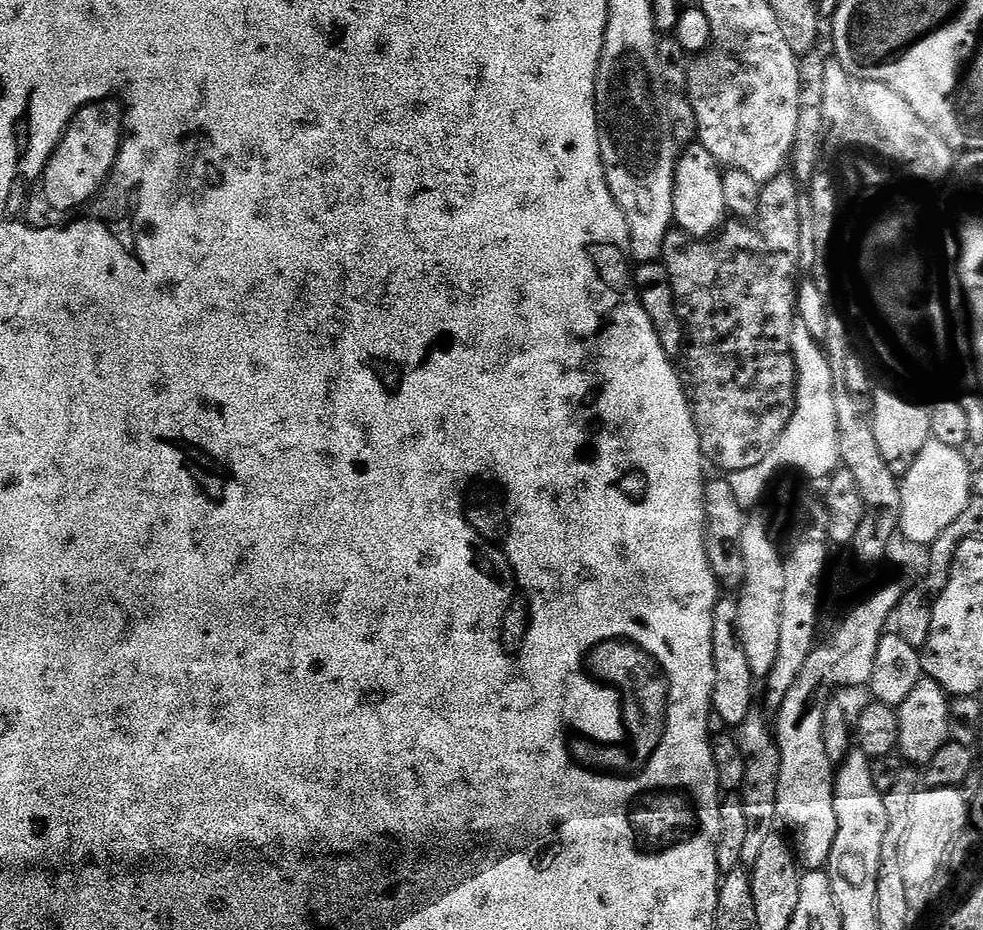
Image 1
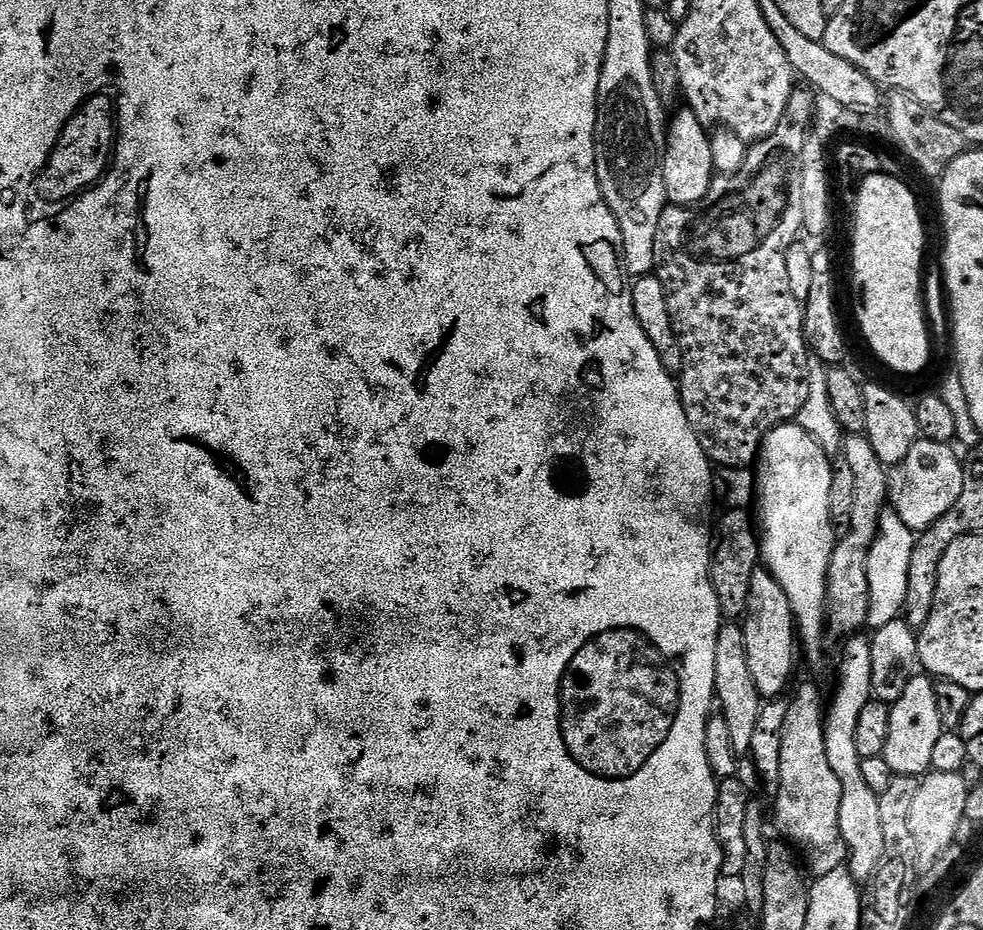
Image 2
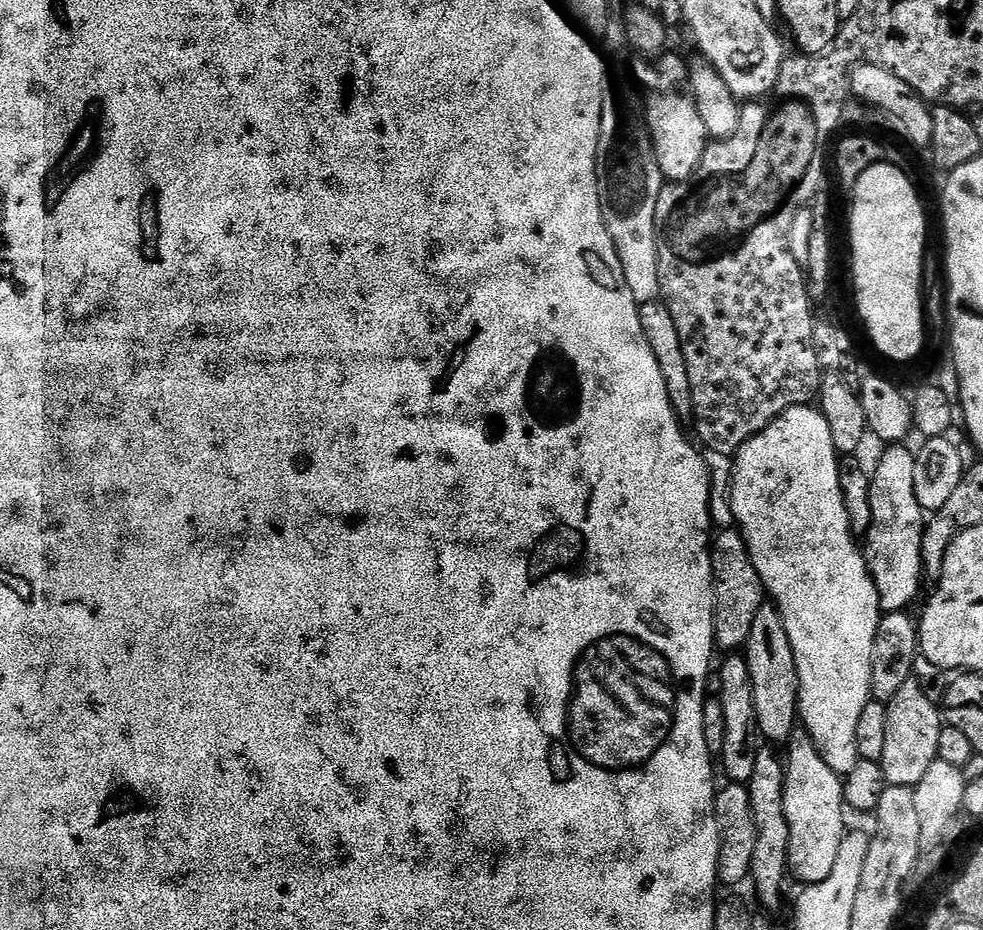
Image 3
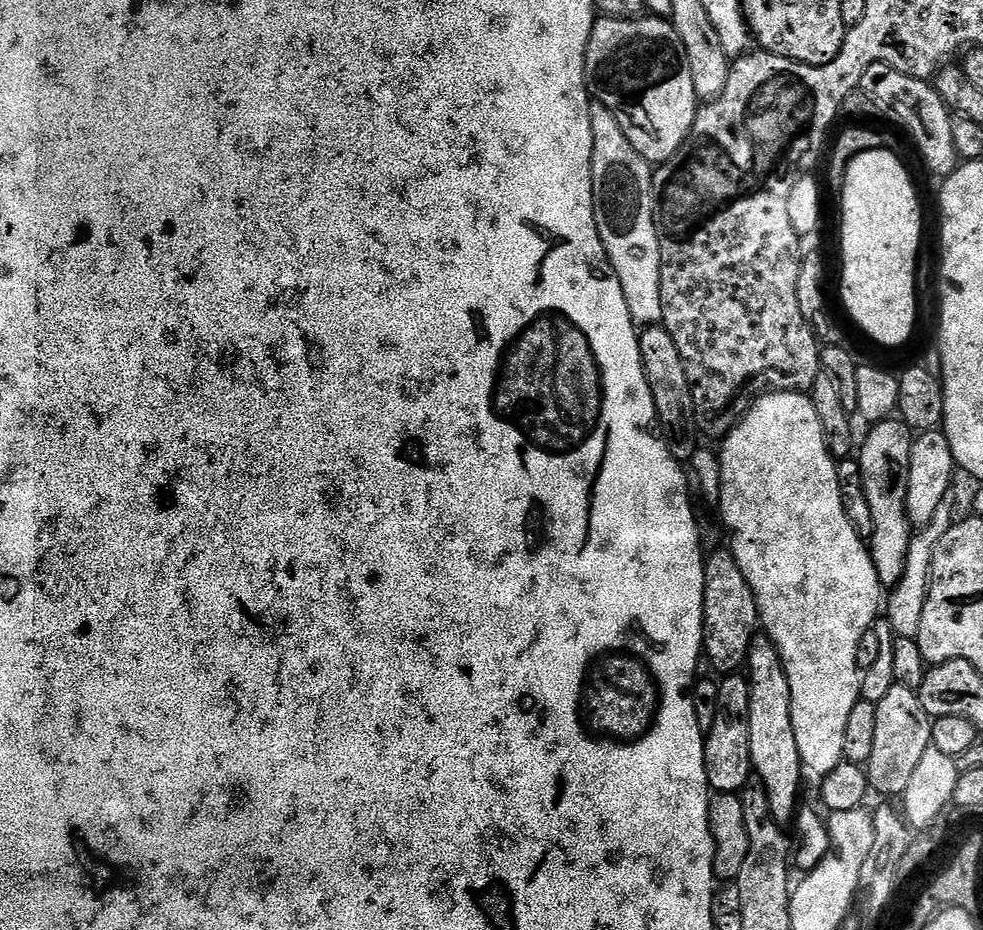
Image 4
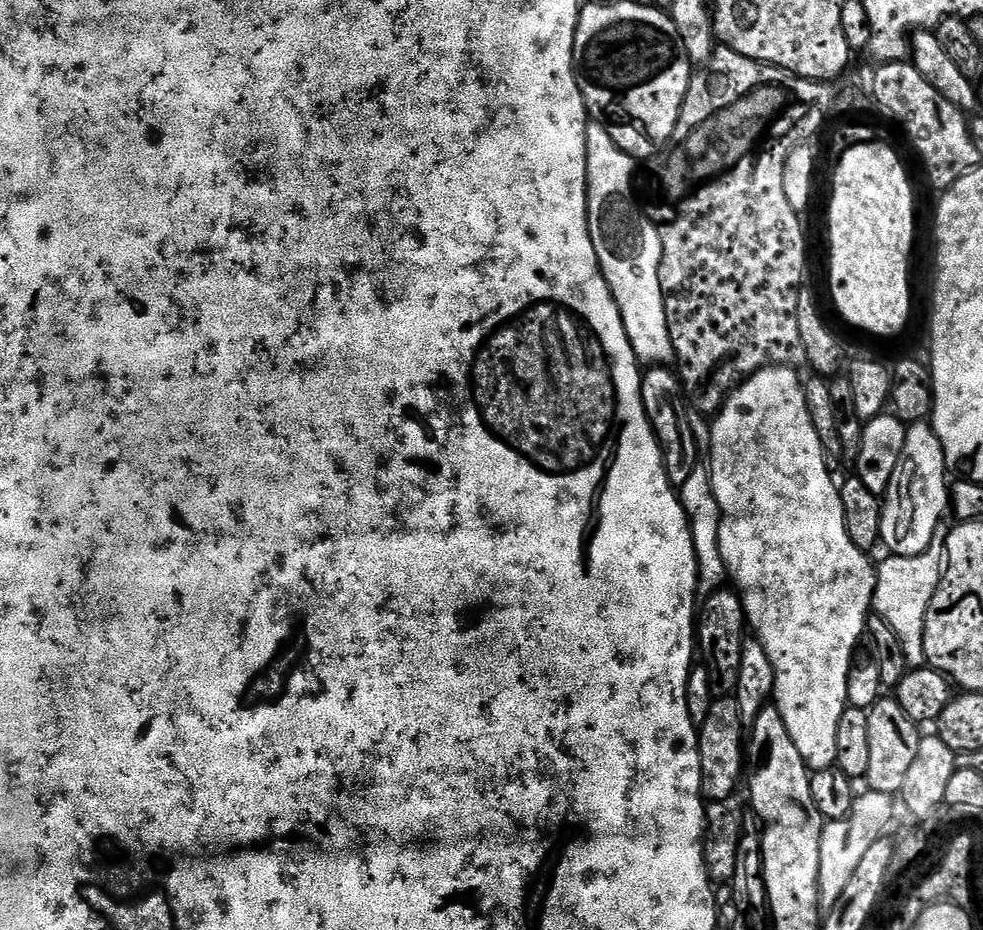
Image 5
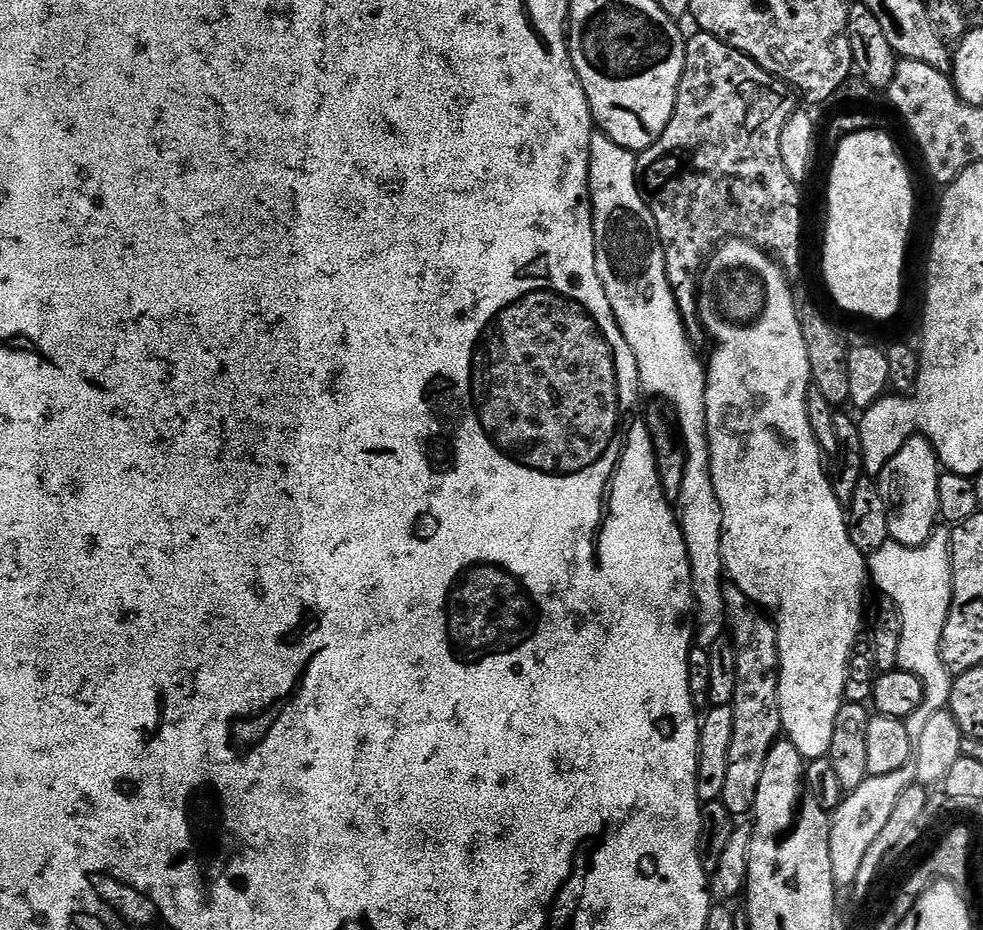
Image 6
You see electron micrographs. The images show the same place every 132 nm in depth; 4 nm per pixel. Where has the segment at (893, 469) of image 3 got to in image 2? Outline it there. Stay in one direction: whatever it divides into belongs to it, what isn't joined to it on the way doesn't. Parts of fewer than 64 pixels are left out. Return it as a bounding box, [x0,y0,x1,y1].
[868,510,917,630]

